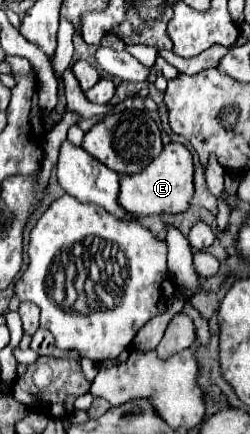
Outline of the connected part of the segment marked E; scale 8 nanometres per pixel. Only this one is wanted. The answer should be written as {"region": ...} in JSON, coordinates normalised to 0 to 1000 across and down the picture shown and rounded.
{"region":[[[716,327],[660,336],[652,355],[556,401],[484,406],[476,470],[532,498],[604,498],[604,493],[716,493],[740,488],[780,447],[772,429],[772,355]]]}

